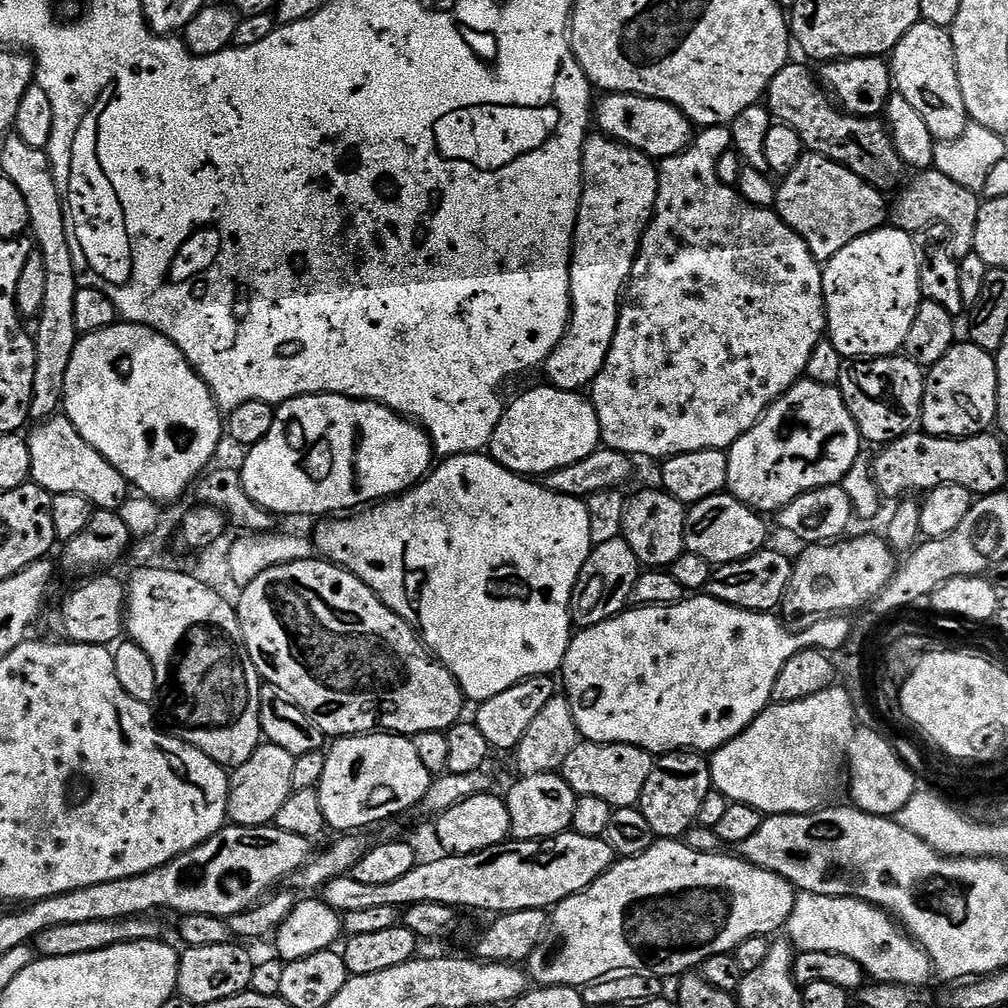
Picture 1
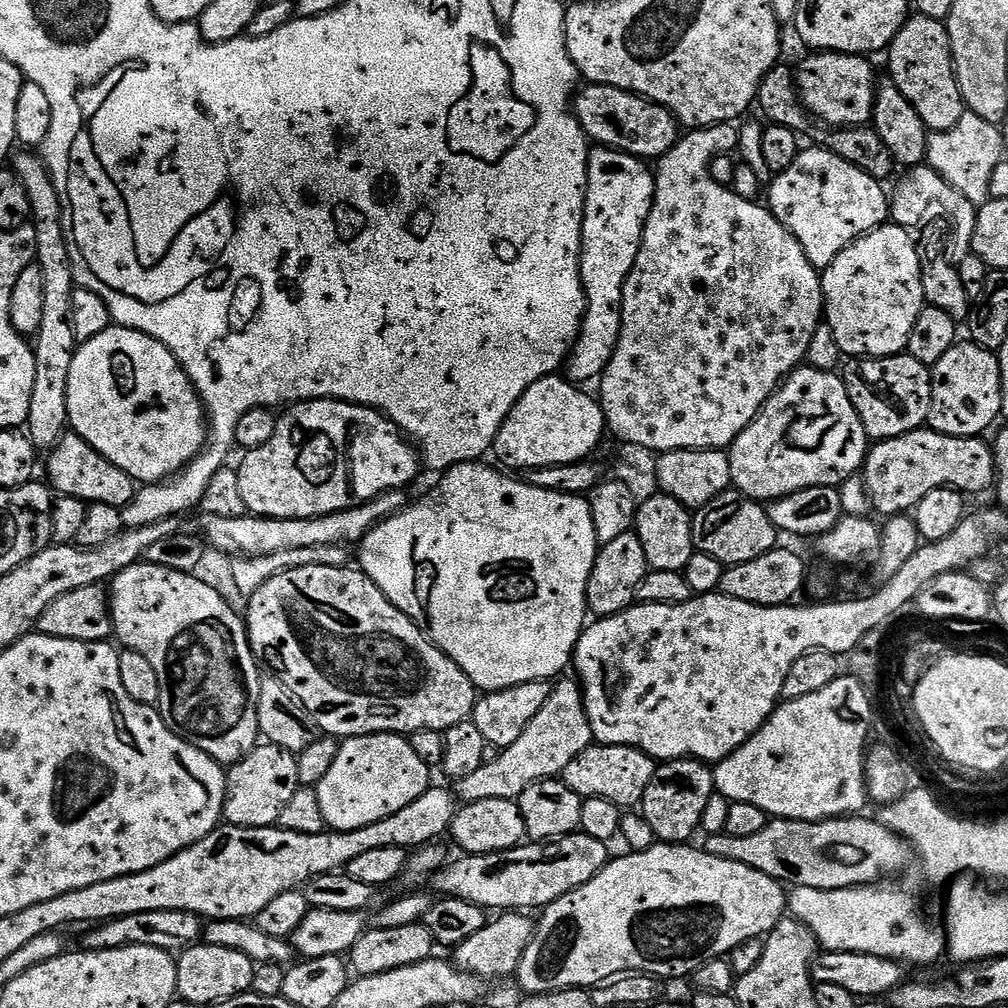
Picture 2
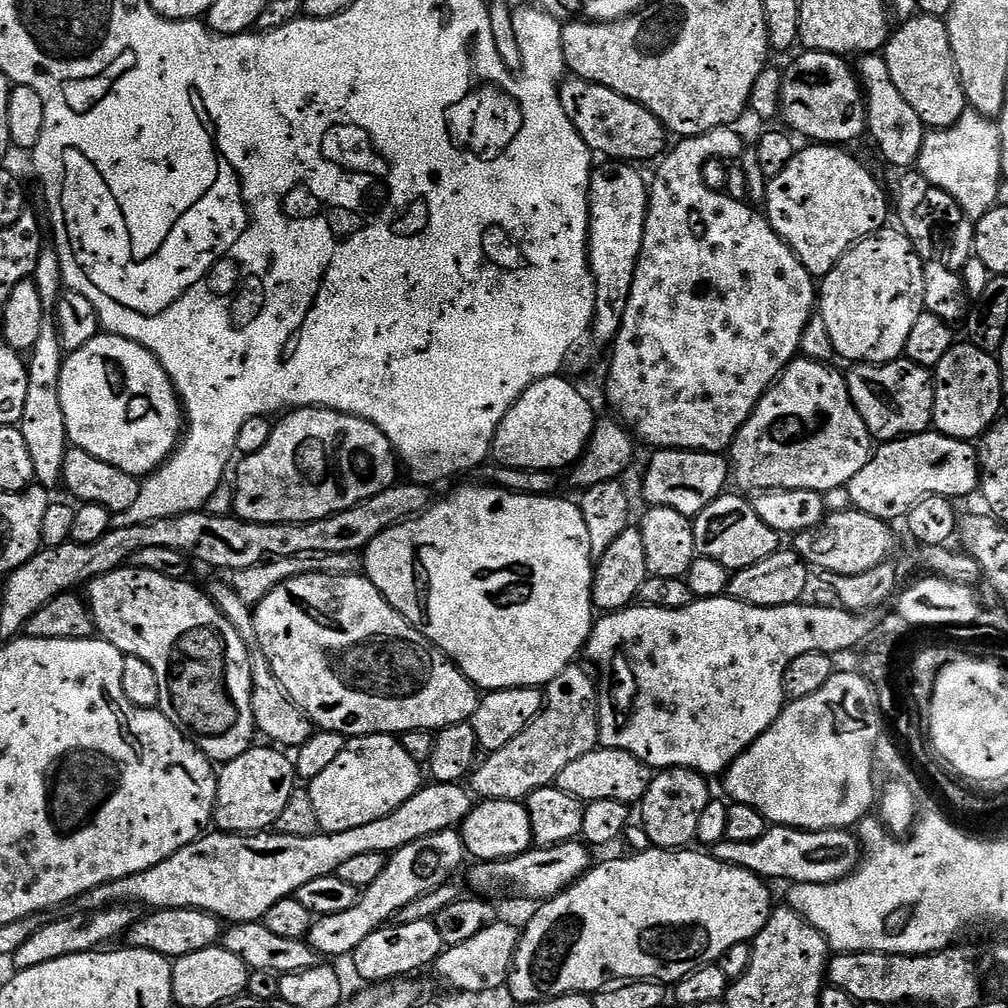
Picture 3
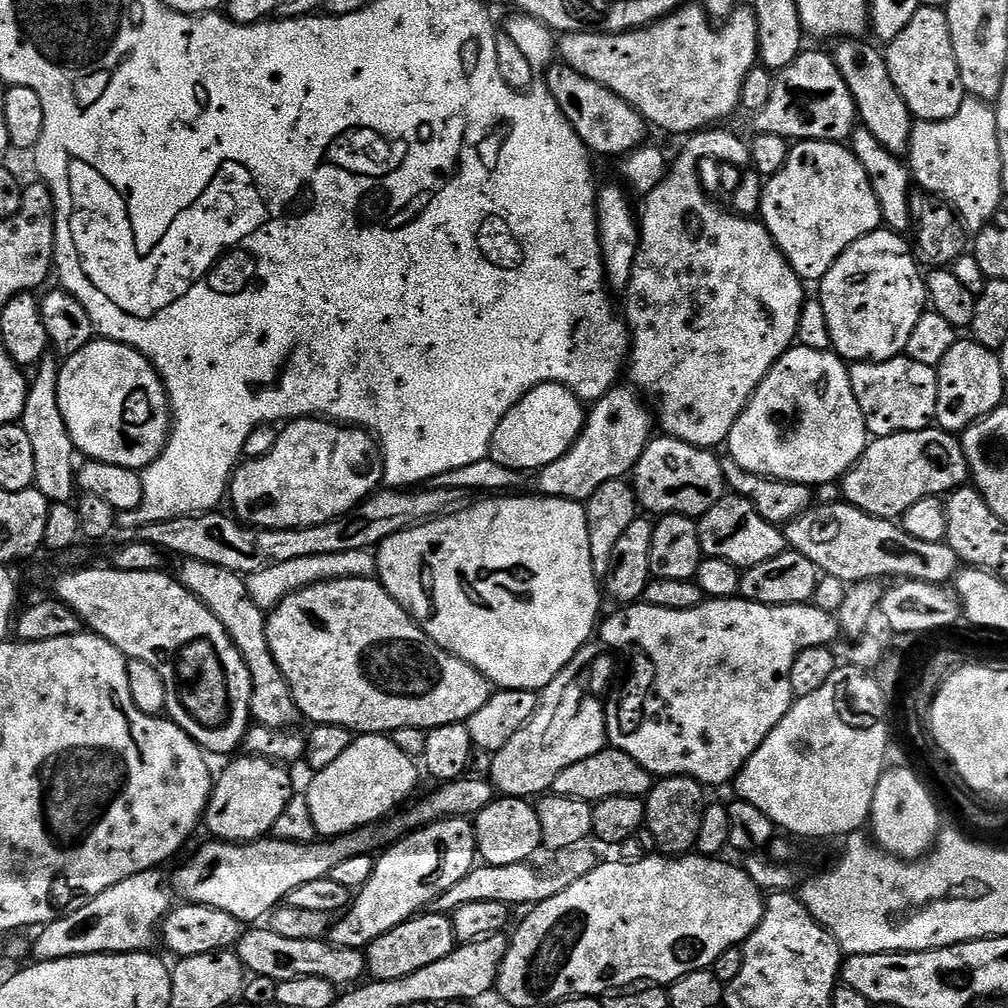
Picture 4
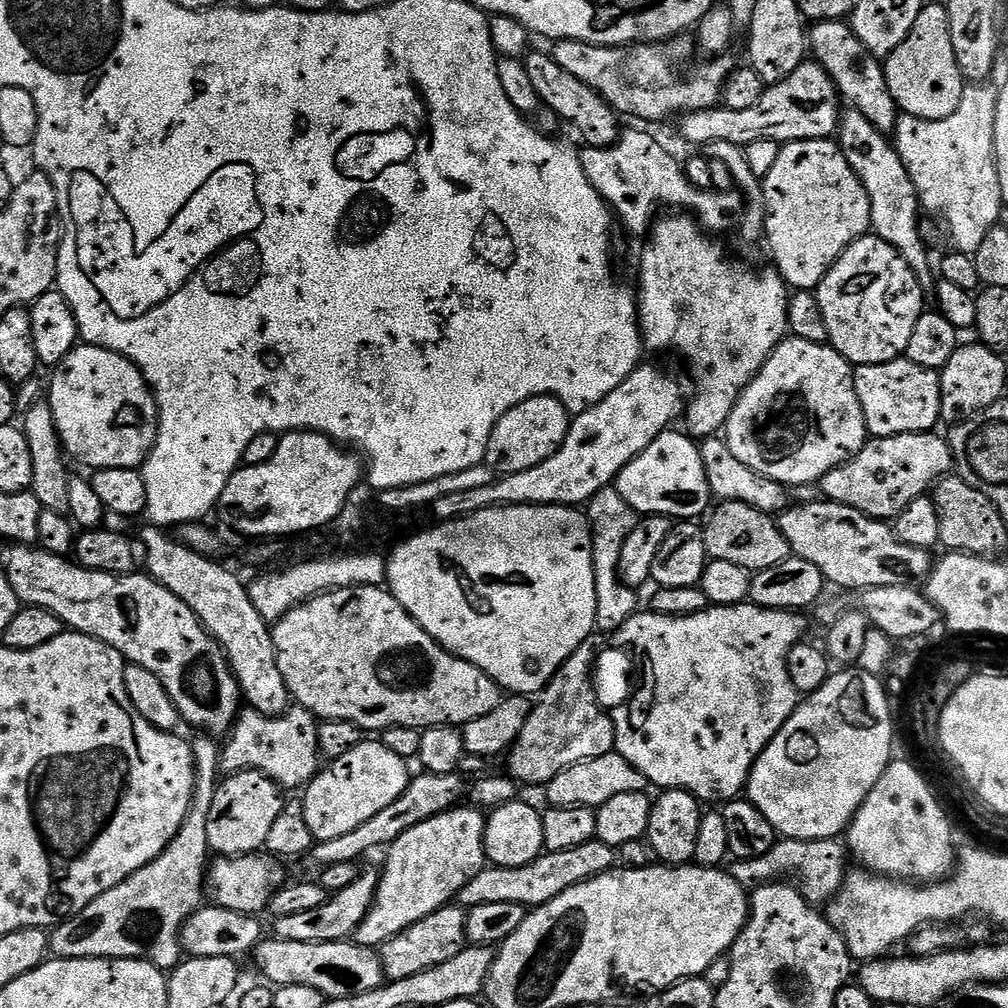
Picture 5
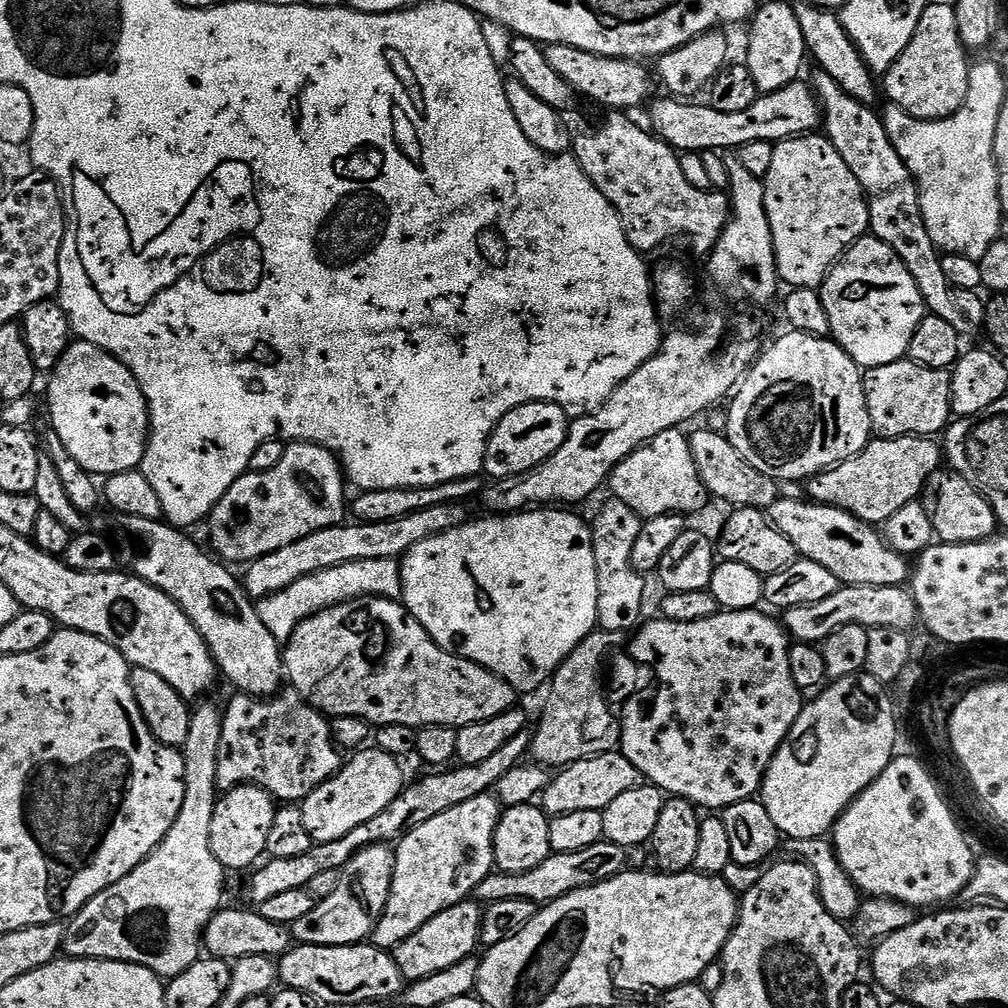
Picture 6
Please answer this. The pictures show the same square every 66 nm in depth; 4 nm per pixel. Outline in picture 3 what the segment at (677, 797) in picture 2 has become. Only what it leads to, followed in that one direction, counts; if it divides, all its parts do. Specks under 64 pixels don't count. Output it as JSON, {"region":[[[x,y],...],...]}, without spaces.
{"region":[[[666,768],[653,775],[646,794],[640,799],[639,827],[646,830],[653,848],[684,850],[693,843],[698,834],[698,817],[706,810],[714,792],[708,789],[709,781],[693,768]]]}

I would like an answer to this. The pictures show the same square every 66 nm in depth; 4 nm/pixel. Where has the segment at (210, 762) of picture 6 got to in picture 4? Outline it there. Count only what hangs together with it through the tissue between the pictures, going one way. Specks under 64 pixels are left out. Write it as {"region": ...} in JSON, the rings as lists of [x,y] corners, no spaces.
{"region":[[[153,870],[134,874],[110,886],[110,890],[81,903],[54,923],[43,925],[35,933],[36,941],[31,941],[31,955],[39,962],[50,962],[71,956],[152,952],[155,944],[158,944],[158,933],[164,923],[164,917],[174,907],[173,893],[164,889],[162,873],[163,871]]]}

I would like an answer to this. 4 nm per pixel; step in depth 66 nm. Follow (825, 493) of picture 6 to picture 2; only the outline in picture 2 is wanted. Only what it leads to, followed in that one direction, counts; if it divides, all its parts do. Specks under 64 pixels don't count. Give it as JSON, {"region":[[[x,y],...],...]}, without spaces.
{"region":[[[925,426],[916,429],[914,432],[907,432],[898,438],[890,438],[889,440],[881,440],[873,443],[868,449],[868,458],[864,462],[862,469],[862,479],[864,482],[865,490],[868,494],[868,500],[871,507],[877,512],[881,512],[881,517],[887,518],[890,516],[898,516],[901,514],[908,514],[915,509],[918,502],[922,502],[922,498],[926,498],[926,494],[930,494],[930,490],[938,490],[939,488],[955,488],[957,492],[971,494],[971,492],[984,492],[993,487],[996,483],[996,459],[992,453],[992,444],[984,438],[977,438],[975,436],[947,436],[941,432],[933,432],[931,428]]]}

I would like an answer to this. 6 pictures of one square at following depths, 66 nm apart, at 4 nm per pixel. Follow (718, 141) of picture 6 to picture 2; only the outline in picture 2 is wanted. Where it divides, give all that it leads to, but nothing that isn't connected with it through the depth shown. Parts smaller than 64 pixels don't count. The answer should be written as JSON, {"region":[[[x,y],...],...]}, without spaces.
{"region":[[[813,51],[800,65],[795,65],[796,90],[804,111],[816,116],[832,130],[863,128],[871,125],[878,79],[867,55],[852,56],[848,52]]]}

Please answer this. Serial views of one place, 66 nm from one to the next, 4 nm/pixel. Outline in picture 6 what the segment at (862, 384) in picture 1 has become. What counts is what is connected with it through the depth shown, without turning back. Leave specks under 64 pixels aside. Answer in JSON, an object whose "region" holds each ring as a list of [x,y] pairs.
{"region":[[[905,358],[890,366],[867,369],[863,377],[866,406],[877,437],[886,440],[899,436],[932,438],[943,433],[953,419],[951,371],[927,368]]]}

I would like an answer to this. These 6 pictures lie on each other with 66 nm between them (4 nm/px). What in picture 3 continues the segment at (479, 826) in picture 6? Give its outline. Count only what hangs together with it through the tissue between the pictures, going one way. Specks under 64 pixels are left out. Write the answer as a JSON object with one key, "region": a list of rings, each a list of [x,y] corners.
{"region":[[[456,828],[430,834],[426,838],[418,838],[418,842],[410,842],[410,846],[402,846],[402,850],[388,856],[388,865],[382,874],[378,874],[378,882],[359,893],[355,906],[342,910],[342,914],[313,919],[312,929],[306,937],[308,945],[324,958],[351,957],[352,951],[367,936],[389,923],[404,906],[410,906],[414,898],[422,898],[422,894],[430,894],[430,890],[438,890],[438,886],[449,883],[455,877],[452,875],[463,866],[464,860],[464,840]]]}

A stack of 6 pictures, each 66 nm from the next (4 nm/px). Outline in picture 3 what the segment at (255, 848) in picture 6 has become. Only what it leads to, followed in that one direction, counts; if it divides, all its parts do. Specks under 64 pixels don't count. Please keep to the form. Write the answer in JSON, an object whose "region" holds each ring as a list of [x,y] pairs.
{"region":[[[253,746],[246,754],[227,761],[216,777],[216,805],[212,811],[215,827],[221,832],[247,836],[253,832],[267,832],[275,825],[278,814],[290,802],[290,794],[298,786],[293,757],[276,746]]]}

